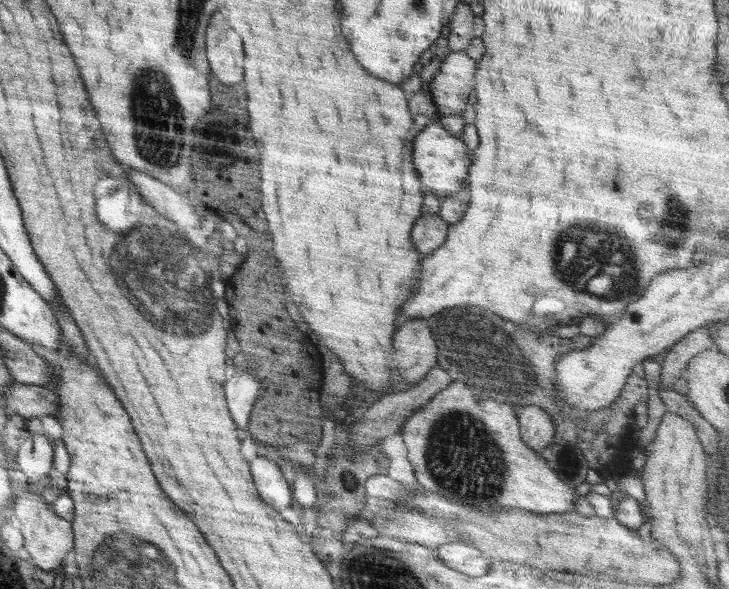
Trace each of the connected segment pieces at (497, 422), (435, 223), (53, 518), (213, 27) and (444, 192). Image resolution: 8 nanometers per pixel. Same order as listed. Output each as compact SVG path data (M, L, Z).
M458 380L453 381L448 388L440 390L438 394L434 394L424 406L420 406L412 416L408 416L408 420L404 420L404 424L402 424L400 428L401 430L399 433L408 449L407 458L414 467L416 480L421 488L426 491L441 494L442 496L446 496L446 498L450 498L450 500L460 502L460 504L470 505L475 509L485 511L486 514L517 509L520 511L536 513L537 515L551 515L552 513L570 512L572 506L575 506L576 489L570 487L570 485L560 479L560 477L556 475L556 471L552 469L552 465L550 465L548 461L544 461L544 458L540 457L534 449L528 447L522 440L522 437L520 437L520 423L518 423L518 417L516 417L514 408L508 406L508 404L498 404L498 401L494 402L492 399L483 398L478 393L478 390L468 383L463 383Z
M422 216L410 232L410 239L414 247L418 249L420 260L431 256L445 240L449 230L449 224L439 216Z
M38 488L32 492L18 491L18 496L14 497L16 504L16 516L20 520L20 530L23 534L24 548L30 553L30 562L43 571L49 572L58 568L61 569L61 563L68 551L73 550L74 534L71 522L56 515L54 511L48 508L48 503L44 502Z
M216 12L210 18L206 32L206 54L216 78L224 84L236 84L244 78L242 72L242 40L230 24Z
M439 121L429 123L417 135L414 136L414 166L418 173L418 179L422 183L423 192L432 191L434 195L441 198L452 195L466 185L468 171L473 163L469 149L465 146L463 139L456 137L441 126Z

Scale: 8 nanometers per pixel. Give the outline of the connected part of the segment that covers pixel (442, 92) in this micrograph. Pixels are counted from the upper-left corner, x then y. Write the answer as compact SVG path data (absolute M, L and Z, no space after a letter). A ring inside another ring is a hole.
M447 51L439 71L427 86L441 117L463 115L470 93L475 90L477 61L466 51Z

